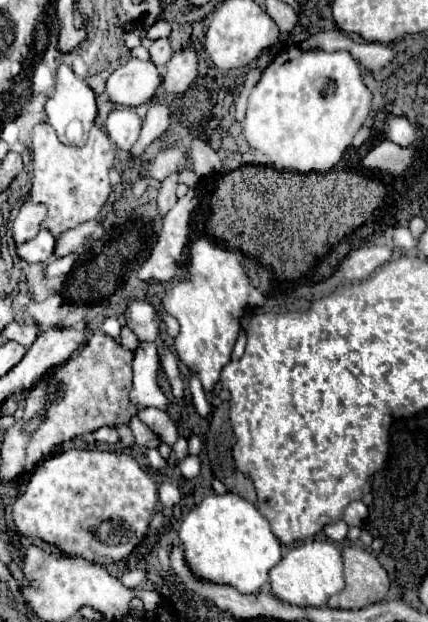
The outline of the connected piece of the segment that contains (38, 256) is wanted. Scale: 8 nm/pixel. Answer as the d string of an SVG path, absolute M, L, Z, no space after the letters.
M41 230L33 240L29 240L27 244L19 244L17 246L17 252L23 260L27 262L45 262L47 258L53 256L53 250L55 250L55 242L57 238L47 232L47 230Z

